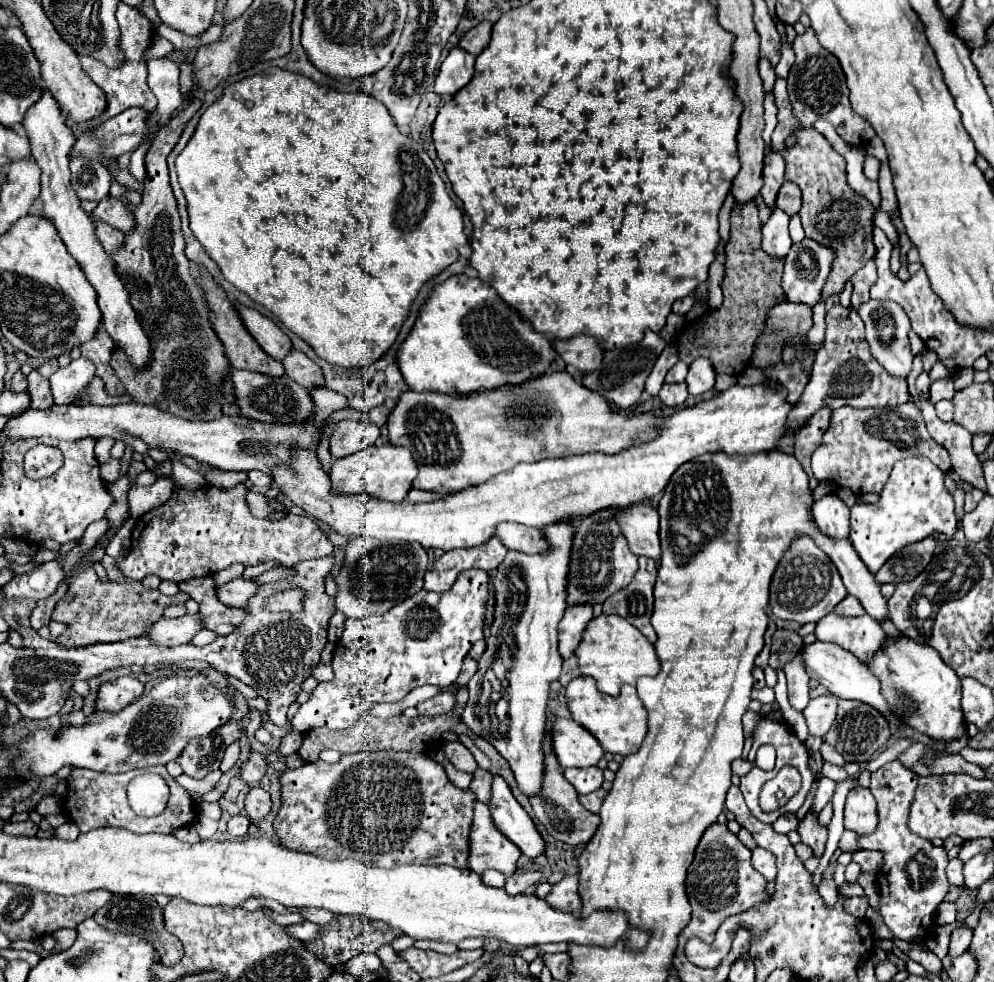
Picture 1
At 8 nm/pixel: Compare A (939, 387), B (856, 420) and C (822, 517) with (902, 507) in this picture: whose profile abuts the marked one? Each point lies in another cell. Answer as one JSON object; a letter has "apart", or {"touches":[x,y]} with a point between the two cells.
{"A":"apart","B":{"touches":[908,457]},"C":{"touches":[850,523]}}

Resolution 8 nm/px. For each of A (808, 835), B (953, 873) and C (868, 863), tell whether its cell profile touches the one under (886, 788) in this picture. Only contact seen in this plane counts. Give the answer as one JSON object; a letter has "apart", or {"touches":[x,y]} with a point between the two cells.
{"A":"apart","B":{"touches":[946,875]},"C":{"touches":[875,850]}}

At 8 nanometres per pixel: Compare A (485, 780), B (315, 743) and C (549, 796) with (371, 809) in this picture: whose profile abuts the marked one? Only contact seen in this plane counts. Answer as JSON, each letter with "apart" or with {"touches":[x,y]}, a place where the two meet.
{"A":{"touches":[473,793]},"B":{"touches":[385,749]},"C":"apart"}

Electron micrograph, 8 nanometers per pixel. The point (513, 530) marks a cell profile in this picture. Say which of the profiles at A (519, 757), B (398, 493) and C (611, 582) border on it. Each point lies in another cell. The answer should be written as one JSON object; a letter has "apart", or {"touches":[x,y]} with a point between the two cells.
{"A":{"touches":[535,554]},"B":"apart","C":"apart"}

